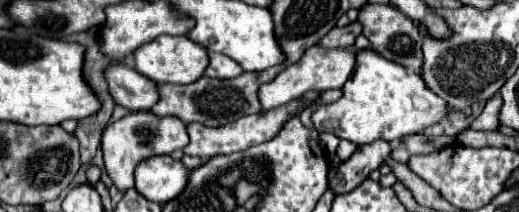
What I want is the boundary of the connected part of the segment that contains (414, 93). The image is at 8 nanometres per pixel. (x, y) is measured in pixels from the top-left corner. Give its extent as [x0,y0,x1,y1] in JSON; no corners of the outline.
[312,49,446,145]

